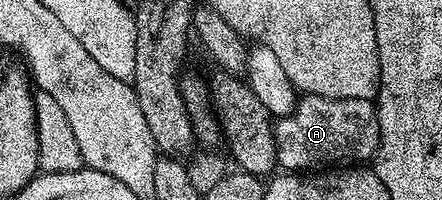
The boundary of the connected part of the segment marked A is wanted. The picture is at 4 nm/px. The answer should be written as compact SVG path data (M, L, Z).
M303 95L297 101L294 112L287 116L277 118L274 126L274 137L276 138L276 146L278 147L278 163L287 173L302 174L307 170L318 170L323 166L330 166L333 160L342 160L338 162L366 162L377 153L378 146L382 142L382 135L380 134L380 126L378 125L378 118L380 112L376 107L374 100L329 100L323 96L307 96Z

